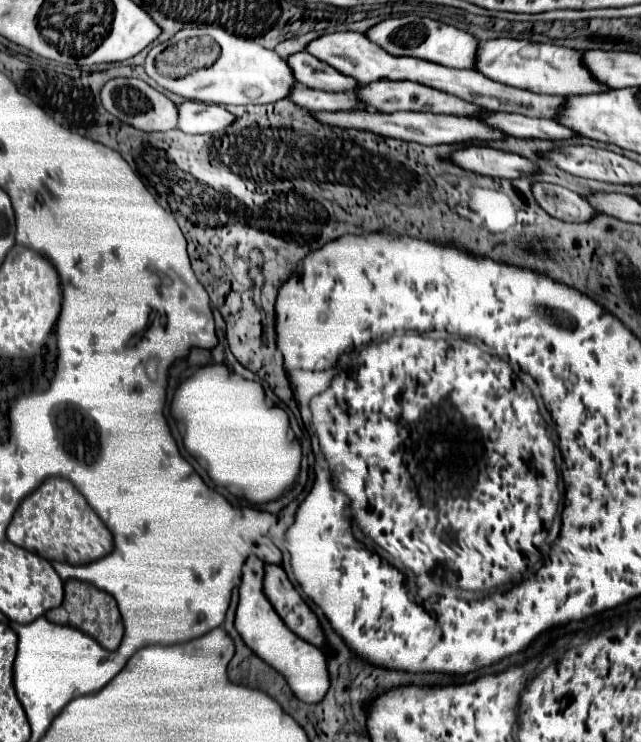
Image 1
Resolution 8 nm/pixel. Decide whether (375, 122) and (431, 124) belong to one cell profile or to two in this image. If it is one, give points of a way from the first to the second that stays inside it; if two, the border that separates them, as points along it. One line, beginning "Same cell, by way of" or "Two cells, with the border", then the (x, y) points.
Same cell, by way of (394, 119)

